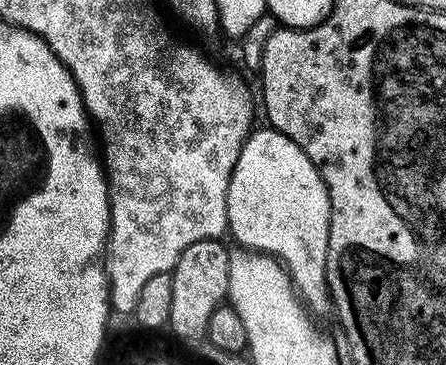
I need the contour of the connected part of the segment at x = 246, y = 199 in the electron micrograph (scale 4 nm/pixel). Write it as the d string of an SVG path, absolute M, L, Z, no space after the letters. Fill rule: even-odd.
M272 128L264 129L254 129L245 139L231 172L227 188L228 233L241 245L238 247L277 259L288 270L302 303L314 315L321 314L331 306L325 279L329 239L327 188L315 164L291 139Z

